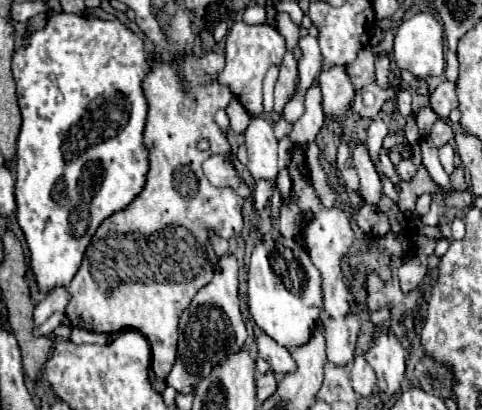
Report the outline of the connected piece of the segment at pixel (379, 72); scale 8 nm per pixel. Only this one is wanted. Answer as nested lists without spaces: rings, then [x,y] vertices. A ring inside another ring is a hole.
[[[380,52],[376,60],[376,76],[378,76],[380,86],[388,86],[388,70],[390,70],[390,60],[386,52]]]

